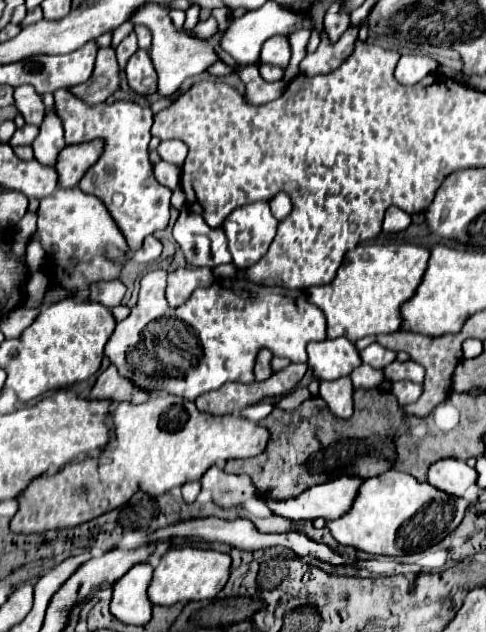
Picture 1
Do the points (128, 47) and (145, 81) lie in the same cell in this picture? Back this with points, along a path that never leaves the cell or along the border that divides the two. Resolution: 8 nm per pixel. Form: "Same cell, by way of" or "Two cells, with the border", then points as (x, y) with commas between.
Two cells, with the border (123, 71), (126, 68), (128, 59), (130, 59), (130, 57), (134, 55), (134, 53), (136, 53), (136, 51), (139, 48)

